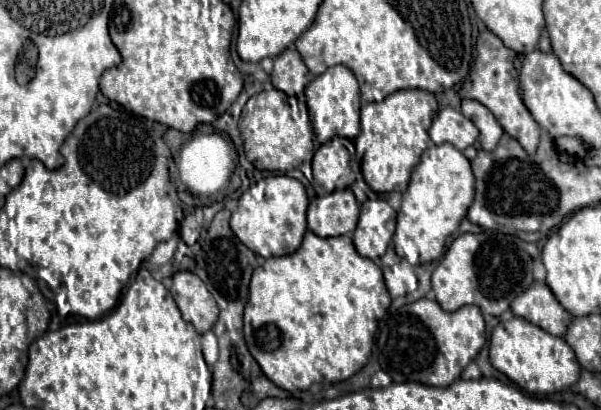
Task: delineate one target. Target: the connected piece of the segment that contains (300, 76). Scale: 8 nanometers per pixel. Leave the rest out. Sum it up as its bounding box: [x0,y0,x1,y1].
[270,49,314,99]

